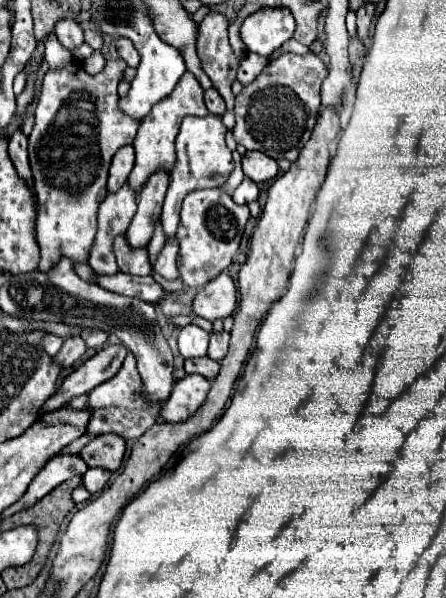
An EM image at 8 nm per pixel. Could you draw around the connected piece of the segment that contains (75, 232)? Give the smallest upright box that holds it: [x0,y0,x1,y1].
[28,59,140,271]

